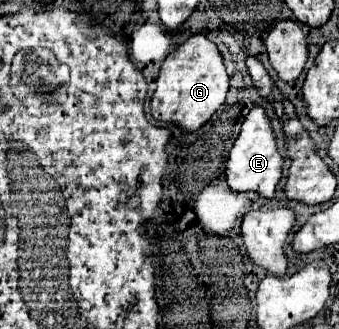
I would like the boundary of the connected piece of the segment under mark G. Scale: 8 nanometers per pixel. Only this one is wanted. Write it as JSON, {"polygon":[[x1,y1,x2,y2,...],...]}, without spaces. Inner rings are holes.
{"polygon":[[195,33,163,61,157,89,151,97,151,115,159,121,175,123,185,131,195,131,225,103,227,89,229,75,223,65,223,55,207,35]]}

